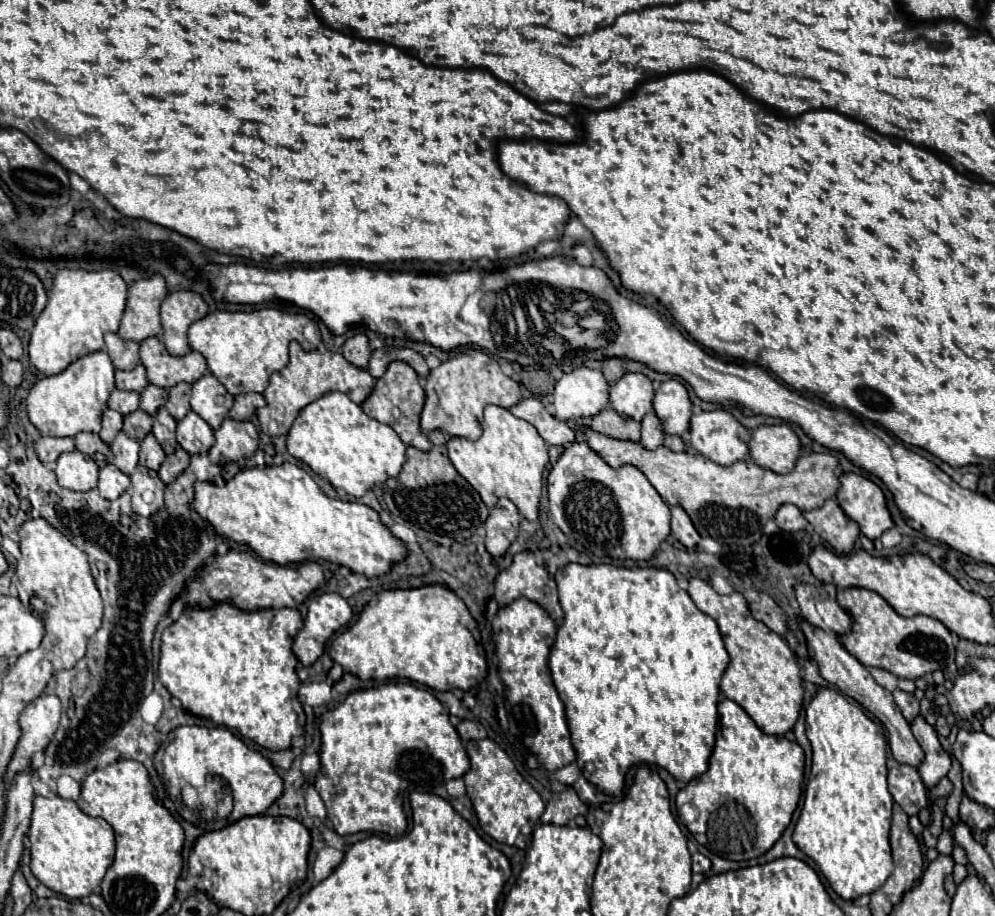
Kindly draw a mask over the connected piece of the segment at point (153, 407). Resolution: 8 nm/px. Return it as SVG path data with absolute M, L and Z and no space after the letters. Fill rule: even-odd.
M149 384L143 392L141 392L141 410L145 410L147 414L155 414L159 406L163 406L167 402L167 390L155 384Z

